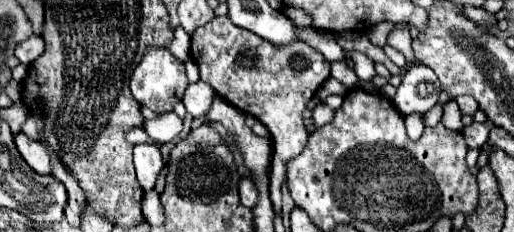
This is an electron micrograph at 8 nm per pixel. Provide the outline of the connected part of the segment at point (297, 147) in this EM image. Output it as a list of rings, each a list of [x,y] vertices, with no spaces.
[[[227,16],[213,18],[213,22],[207,22],[195,30],[195,36],[191,36],[191,58],[201,70],[201,80],[211,84],[221,98],[225,98],[241,112],[255,116],[265,126],[271,124],[269,132],[273,140],[273,162],[269,194],[275,214],[281,214],[281,184],[285,182],[285,162],[301,154],[307,144],[309,134],[303,124],[303,110],[315,92],[327,82],[329,62],[321,52],[299,40],[283,48],[273,46],[249,30],[233,26]]]

